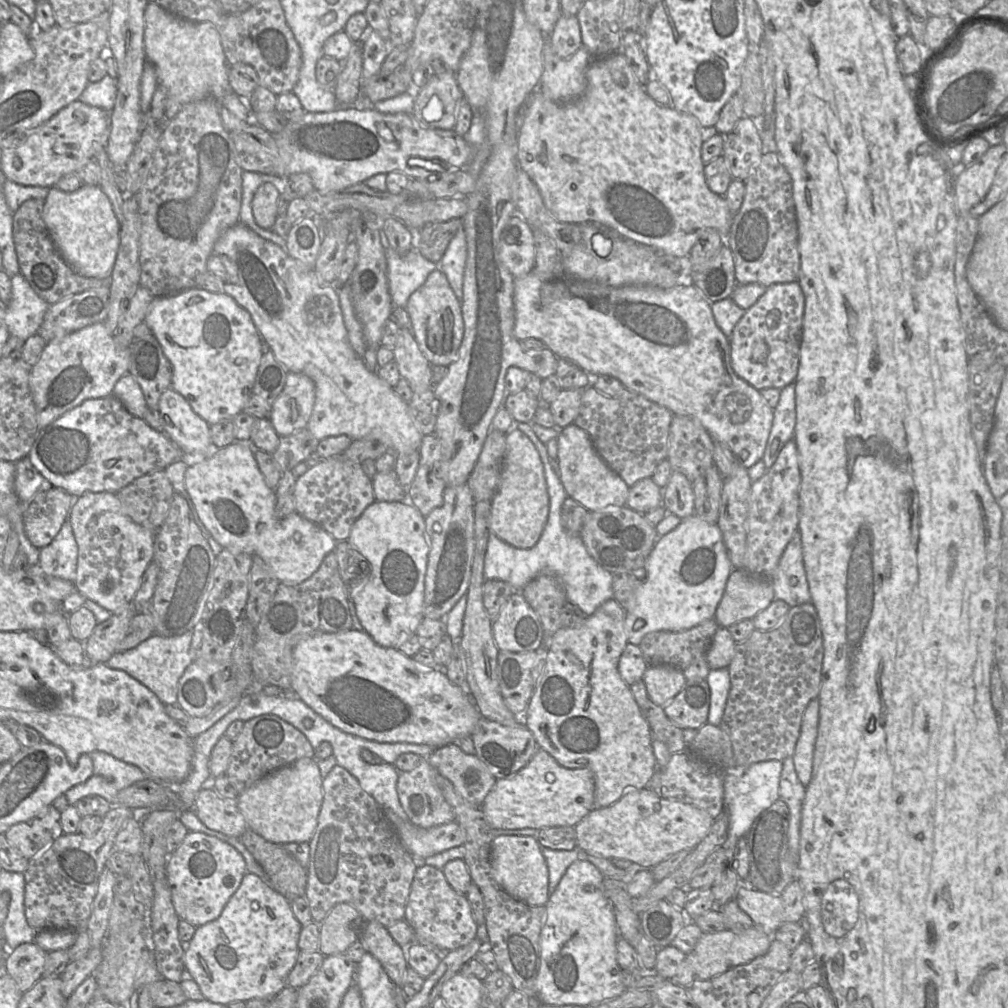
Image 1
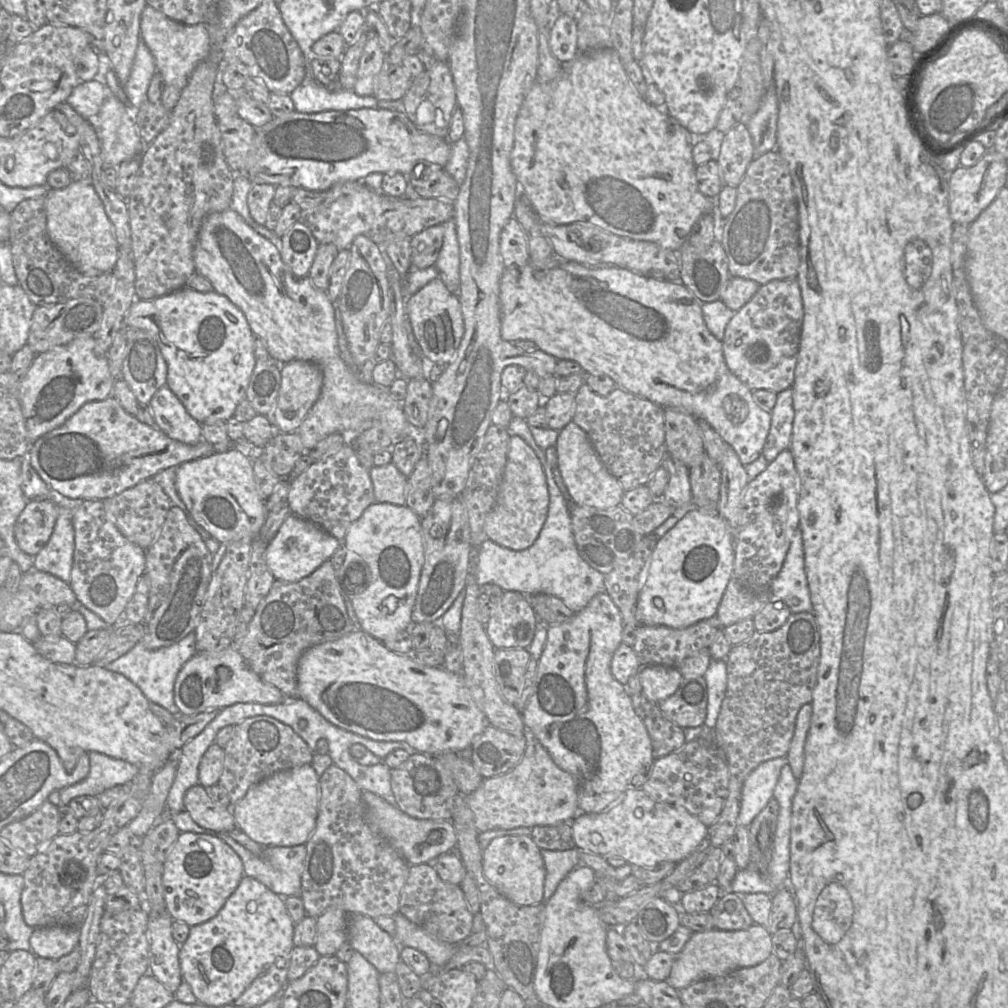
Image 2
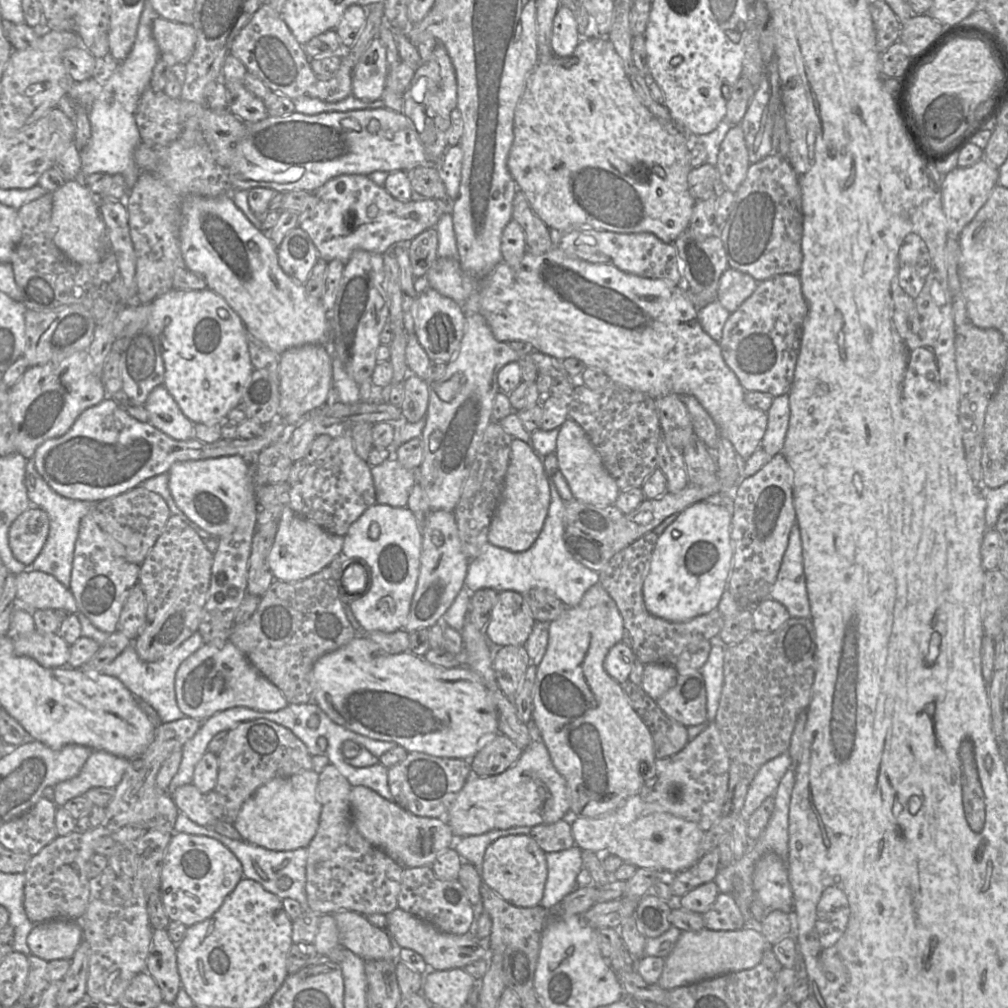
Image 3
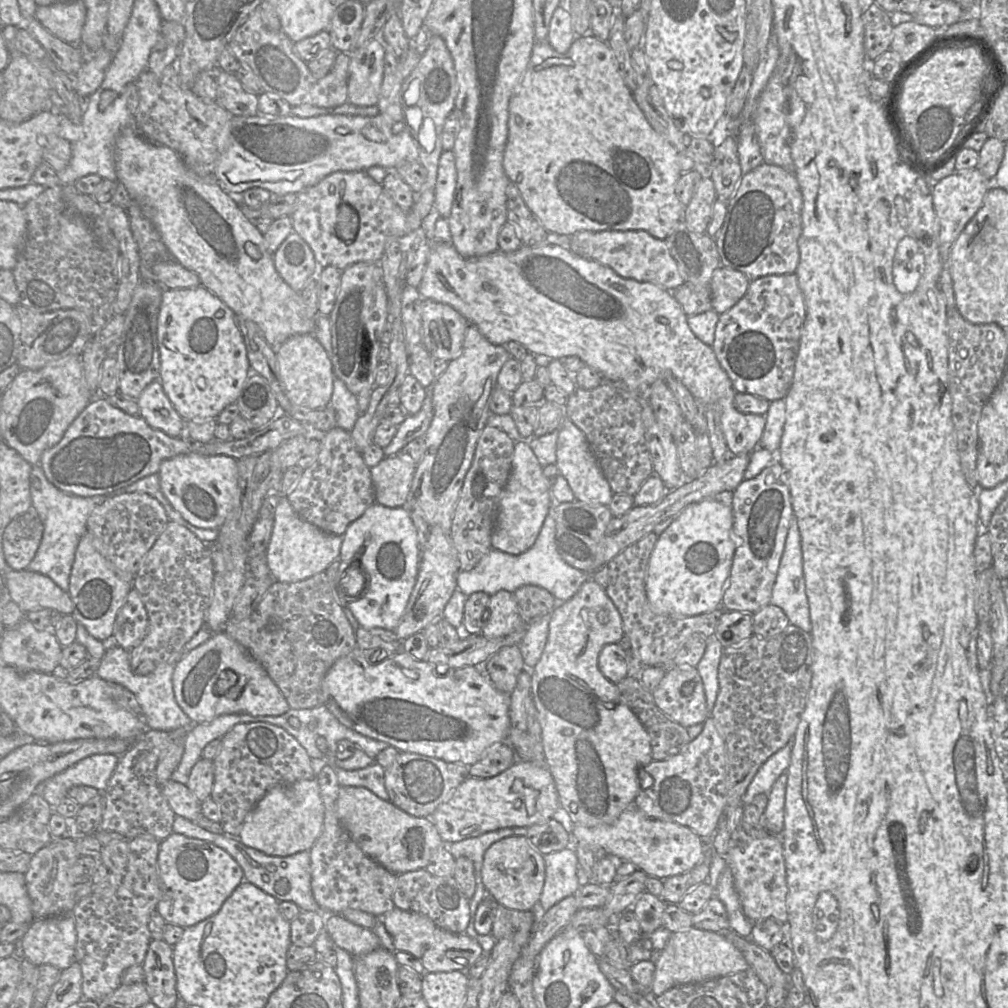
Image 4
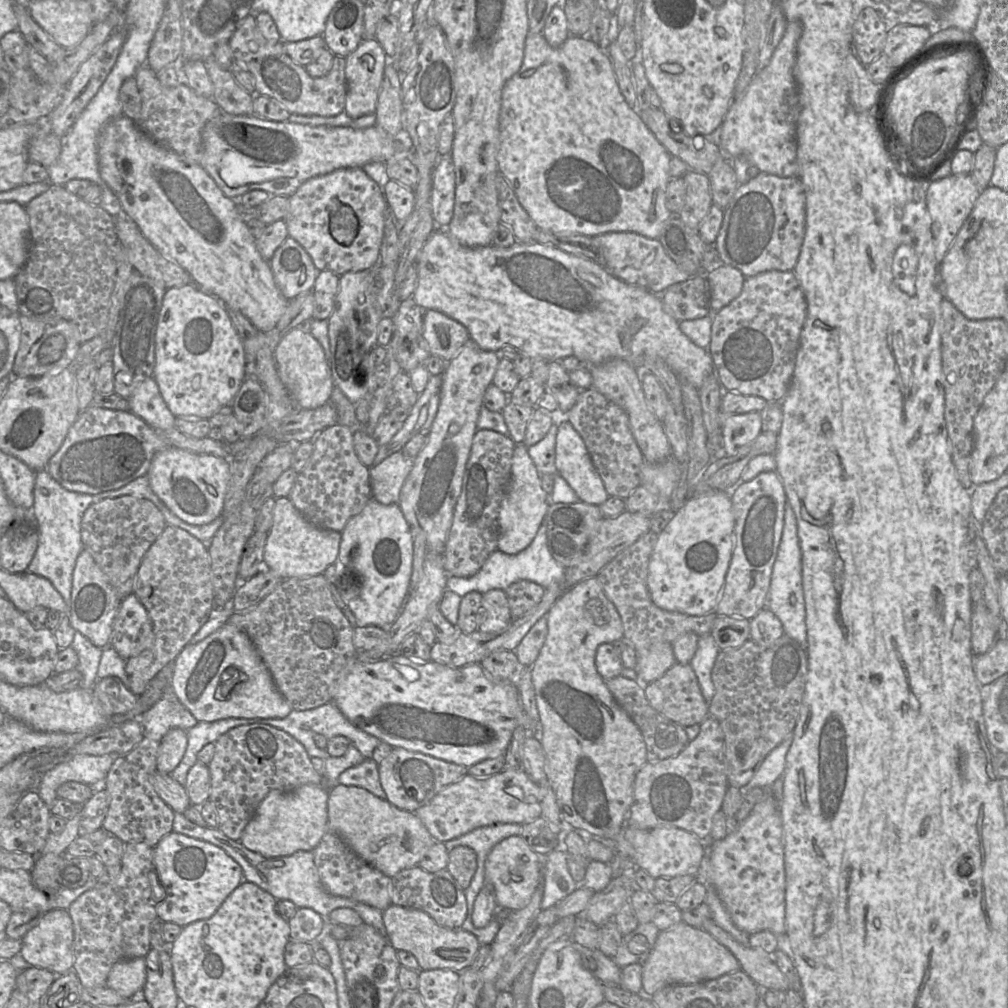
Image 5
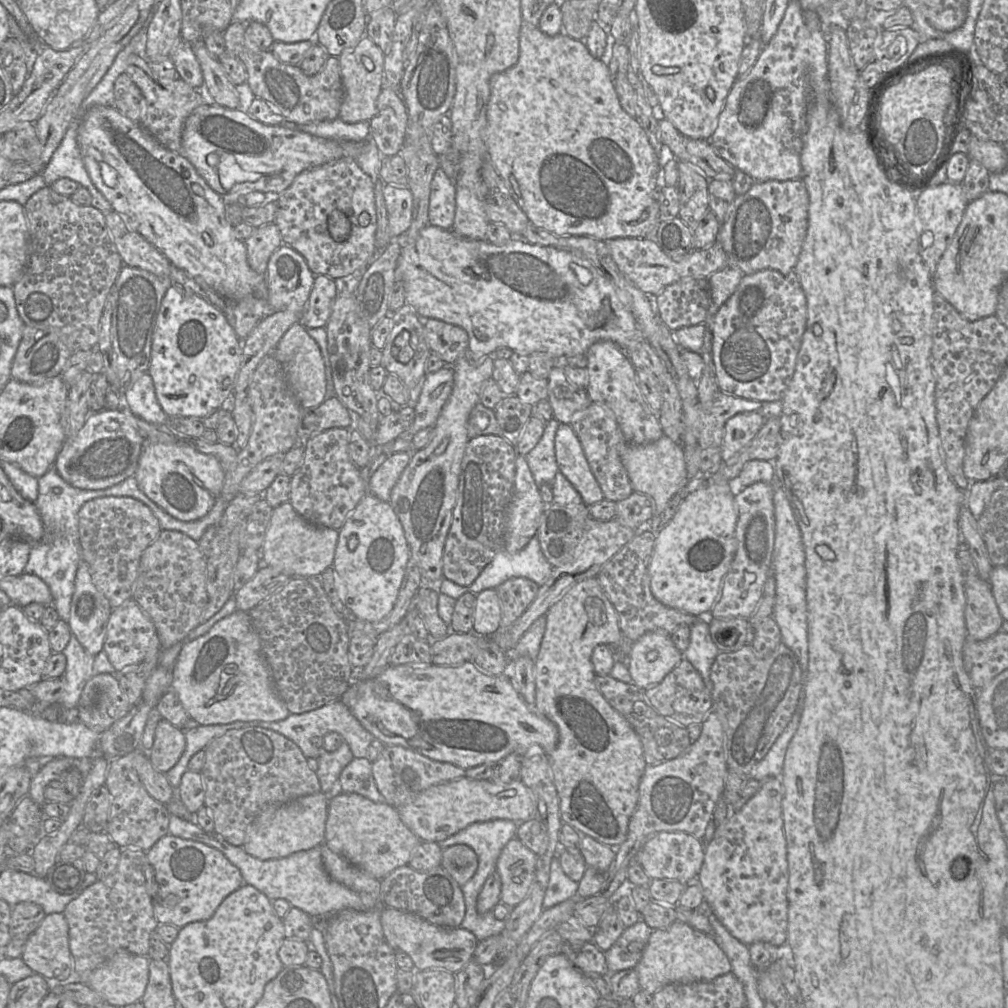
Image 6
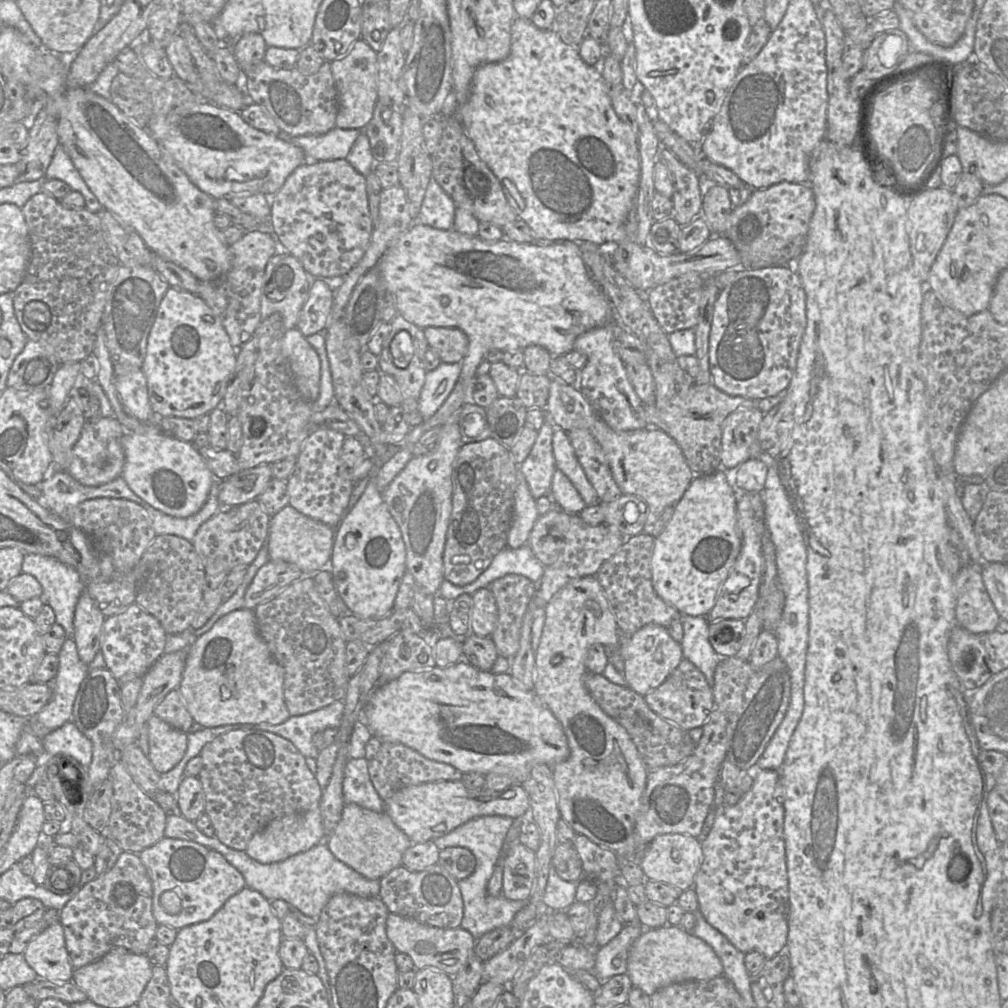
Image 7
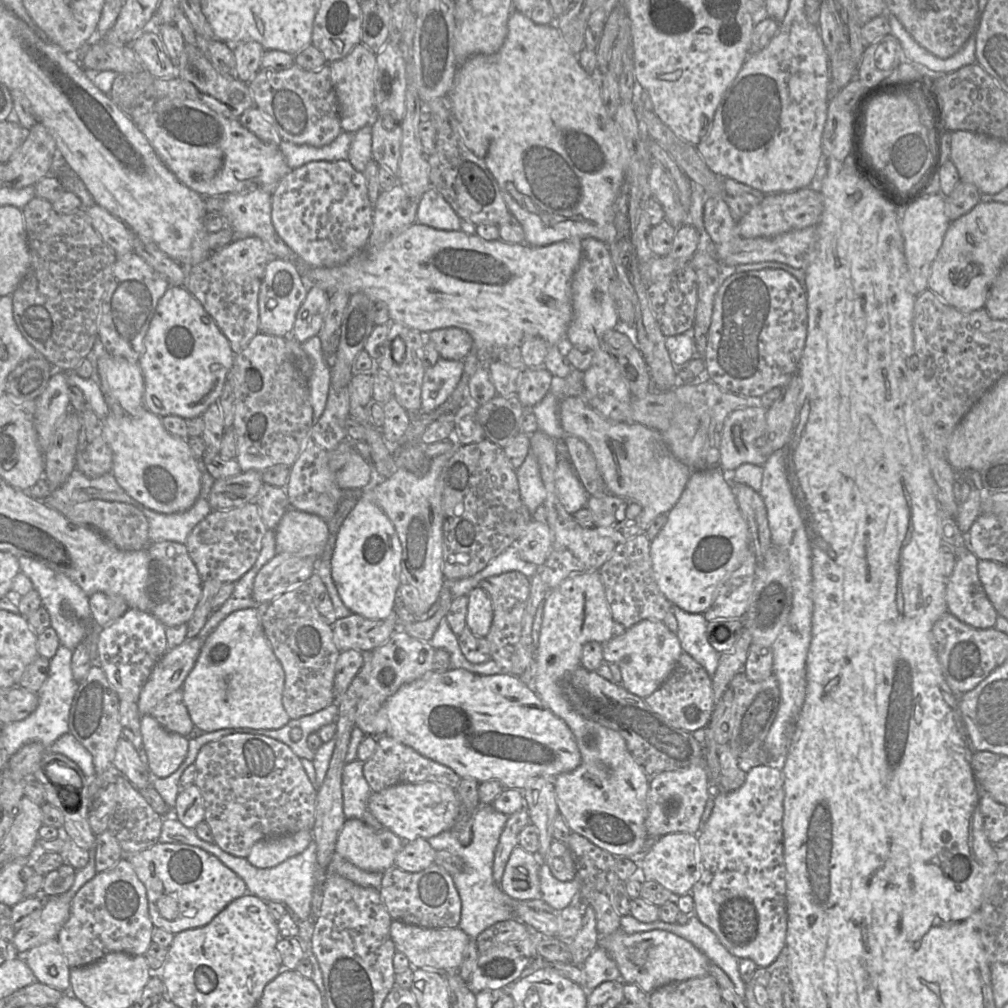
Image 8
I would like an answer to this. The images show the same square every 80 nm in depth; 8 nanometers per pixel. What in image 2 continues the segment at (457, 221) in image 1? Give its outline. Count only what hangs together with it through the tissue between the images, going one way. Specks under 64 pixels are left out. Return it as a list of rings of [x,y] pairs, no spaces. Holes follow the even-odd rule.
[[[434,225],[410,239],[411,265],[417,269],[425,269],[435,265],[443,244],[444,227]]]

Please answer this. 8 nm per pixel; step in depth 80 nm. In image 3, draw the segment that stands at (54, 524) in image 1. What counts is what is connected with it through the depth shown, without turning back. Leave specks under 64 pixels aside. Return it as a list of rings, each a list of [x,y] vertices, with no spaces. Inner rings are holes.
[[[31,505],[11,524],[9,546],[14,557],[30,565],[42,550],[49,533],[49,517],[41,508]]]

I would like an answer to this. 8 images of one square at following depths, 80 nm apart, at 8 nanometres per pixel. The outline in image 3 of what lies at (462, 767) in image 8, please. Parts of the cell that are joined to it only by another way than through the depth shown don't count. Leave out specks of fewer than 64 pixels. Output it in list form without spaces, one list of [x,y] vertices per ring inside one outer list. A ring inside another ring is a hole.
[[[357,634],[345,646],[320,657],[312,669],[312,701],[315,702],[335,723],[363,736],[375,740],[395,742],[408,752],[422,752],[444,758],[457,758],[470,760],[482,743],[498,731],[497,709],[488,689],[481,677],[468,666],[446,668],[429,663],[424,657],[419,657],[410,651],[390,654],[379,644],[370,640],[363,634]]]

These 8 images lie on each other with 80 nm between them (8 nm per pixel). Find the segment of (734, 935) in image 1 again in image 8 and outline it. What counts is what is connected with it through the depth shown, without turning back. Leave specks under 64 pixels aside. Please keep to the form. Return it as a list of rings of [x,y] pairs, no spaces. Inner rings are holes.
[[[619,929],[605,936],[600,936],[598,933],[598,946],[605,949],[616,962],[624,983],[635,984],[647,994],[671,982],[709,975],[711,963],[709,958],[688,940],[666,930],[656,929],[638,933],[626,933]]]

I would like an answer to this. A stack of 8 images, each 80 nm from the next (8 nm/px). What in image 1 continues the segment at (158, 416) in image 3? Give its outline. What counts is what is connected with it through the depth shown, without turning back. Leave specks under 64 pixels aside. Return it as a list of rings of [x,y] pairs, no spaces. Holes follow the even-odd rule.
[[[171,387],[161,394],[158,411],[164,433],[183,452],[183,461],[189,465],[212,455],[210,425],[198,416],[186,399]]]

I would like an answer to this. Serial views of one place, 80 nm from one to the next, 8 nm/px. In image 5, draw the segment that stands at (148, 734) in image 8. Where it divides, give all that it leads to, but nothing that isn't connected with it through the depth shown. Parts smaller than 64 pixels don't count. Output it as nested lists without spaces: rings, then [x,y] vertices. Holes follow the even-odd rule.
[[[170,729],[161,739],[158,748],[156,769],[159,773],[171,774],[182,760],[187,748],[187,731]]]

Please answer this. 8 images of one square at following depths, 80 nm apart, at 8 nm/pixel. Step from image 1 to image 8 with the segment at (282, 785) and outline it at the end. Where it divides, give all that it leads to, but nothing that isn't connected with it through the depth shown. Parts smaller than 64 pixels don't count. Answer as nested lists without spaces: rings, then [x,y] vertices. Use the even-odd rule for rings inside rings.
[[[308,829],[260,840],[252,846],[246,859],[258,868],[274,867],[302,853],[312,841],[312,830]]]

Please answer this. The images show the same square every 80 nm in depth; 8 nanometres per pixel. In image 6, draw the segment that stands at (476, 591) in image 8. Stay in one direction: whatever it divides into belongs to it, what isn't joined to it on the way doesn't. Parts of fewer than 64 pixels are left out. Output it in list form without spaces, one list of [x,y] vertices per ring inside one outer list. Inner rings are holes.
[[[485,589],[476,595],[473,631],[480,635],[491,635],[501,622],[501,607],[495,589]]]

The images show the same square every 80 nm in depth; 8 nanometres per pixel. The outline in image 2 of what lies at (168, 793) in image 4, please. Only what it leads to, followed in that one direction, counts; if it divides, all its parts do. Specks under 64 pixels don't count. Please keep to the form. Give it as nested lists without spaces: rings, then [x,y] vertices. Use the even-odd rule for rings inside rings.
[[[200,784],[187,790],[183,803],[184,810],[203,828],[228,834],[237,827],[232,809],[215,803],[209,790]]]

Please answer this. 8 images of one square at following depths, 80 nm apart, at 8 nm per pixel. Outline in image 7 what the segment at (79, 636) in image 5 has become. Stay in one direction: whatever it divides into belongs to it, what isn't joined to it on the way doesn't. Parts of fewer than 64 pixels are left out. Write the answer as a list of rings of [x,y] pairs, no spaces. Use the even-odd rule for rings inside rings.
[[[72,636],[67,637],[57,655],[58,672],[51,683],[53,696],[43,709],[32,717],[47,730],[47,733],[60,728],[72,719],[77,693],[90,671],[89,664],[79,658]]]

